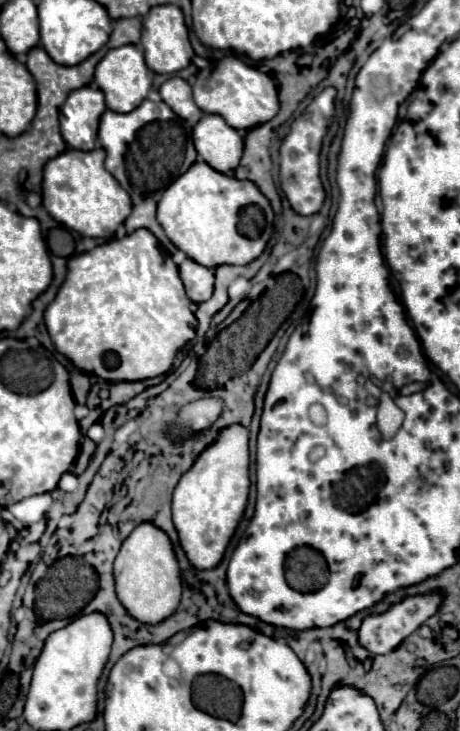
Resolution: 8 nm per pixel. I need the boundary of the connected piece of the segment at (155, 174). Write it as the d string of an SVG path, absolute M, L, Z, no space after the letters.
M145 99L131 113L105 111L99 125L99 143L107 151L105 167L119 181L119 185L139 205L147 197L159 197L181 173L179 167L185 161L191 129L175 115L163 101Z

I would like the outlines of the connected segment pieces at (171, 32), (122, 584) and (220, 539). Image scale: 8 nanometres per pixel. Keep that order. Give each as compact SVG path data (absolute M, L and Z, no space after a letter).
M175 5L153 7L149 15L143 17L143 31L141 31L141 45L145 53L145 63L155 73L177 73L191 63L195 55L189 43L189 33L183 21L183 13Z
M141 523L123 541L115 559L115 591L127 613L139 623L157 625L175 613L181 599L179 565L171 541L163 535L163 531L151 527L151 523Z
M231 425L223 429L217 437L217 441L199 455L199 463L183 475L183 479L177 483L175 493L173 493L173 523L179 533L179 543L189 559L189 563L195 569L213 569L221 563L225 549L245 513L247 499L249 499L249 447L247 447L247 429L241 425Z

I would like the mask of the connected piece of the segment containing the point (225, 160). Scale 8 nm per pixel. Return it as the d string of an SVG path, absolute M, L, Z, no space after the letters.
M203 115L193 129L197 153L215 171L233 173L243 155L243 139L219 115Z

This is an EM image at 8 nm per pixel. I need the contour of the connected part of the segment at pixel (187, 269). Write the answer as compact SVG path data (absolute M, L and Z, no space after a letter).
M185 259L179 265L179 277L185 285L187 297L193 303L203 303L213 295L213 283L215 283L215 271L209 267L203 267L195 263L193 259Z

